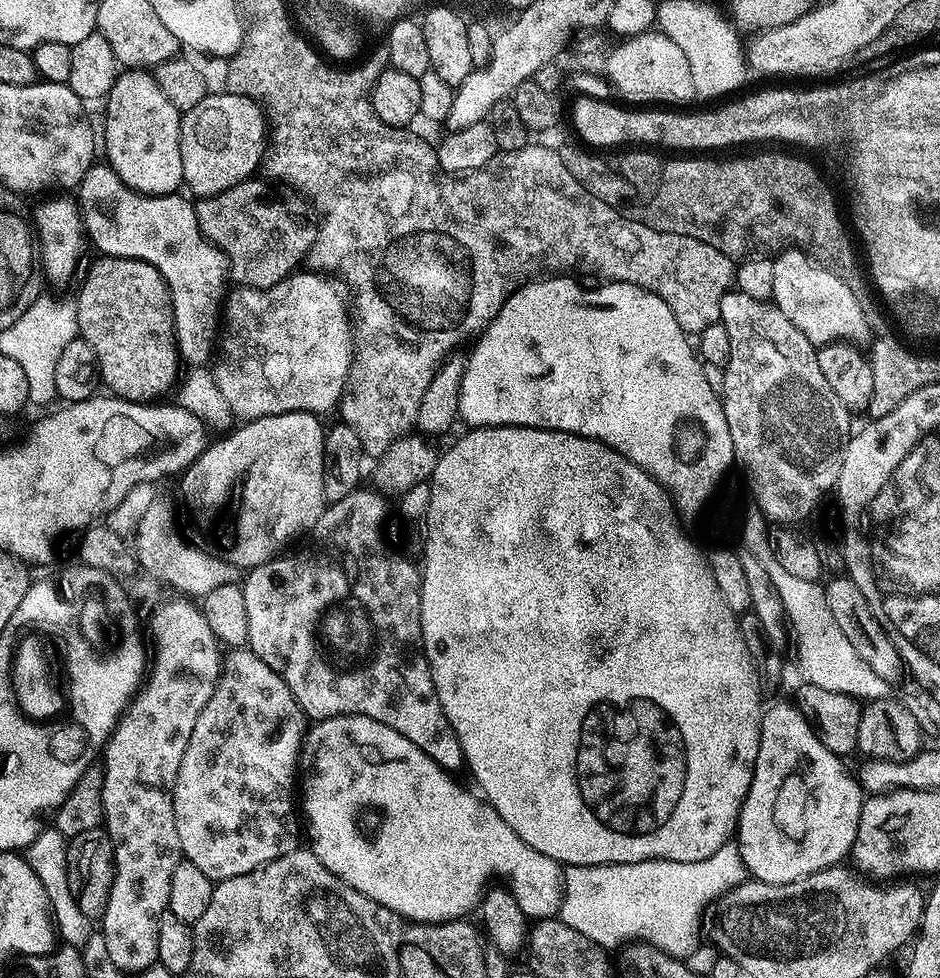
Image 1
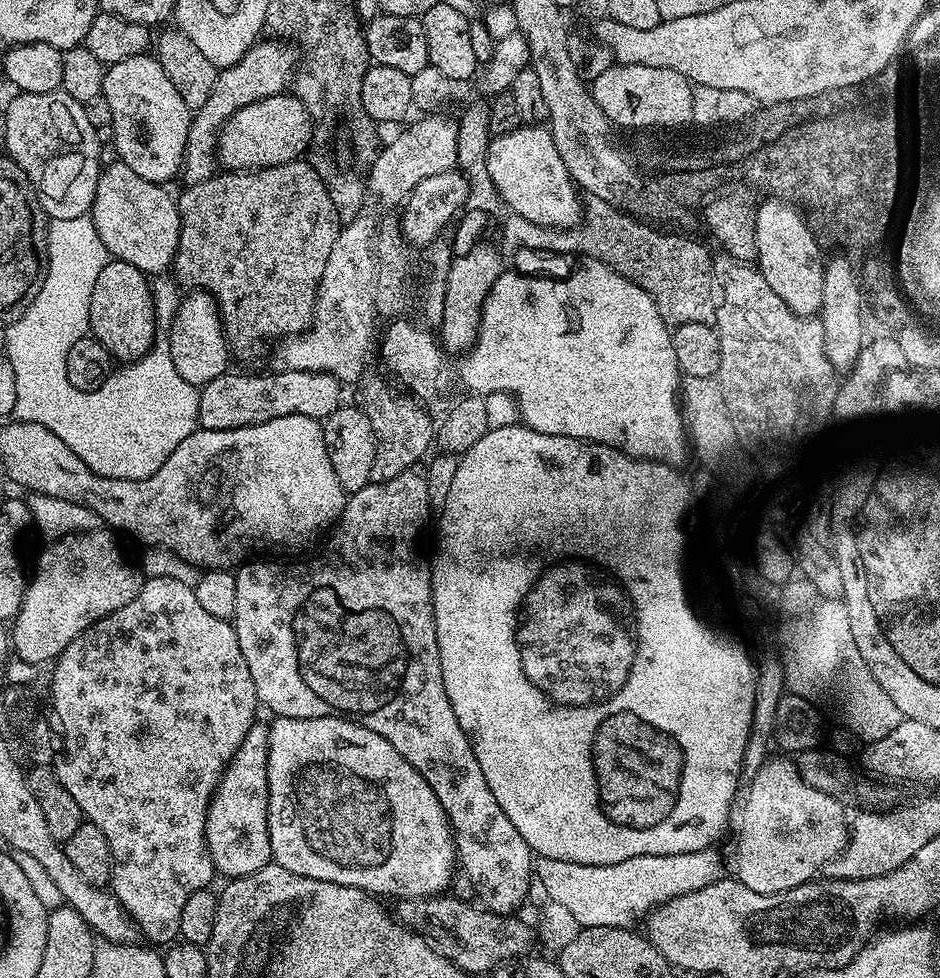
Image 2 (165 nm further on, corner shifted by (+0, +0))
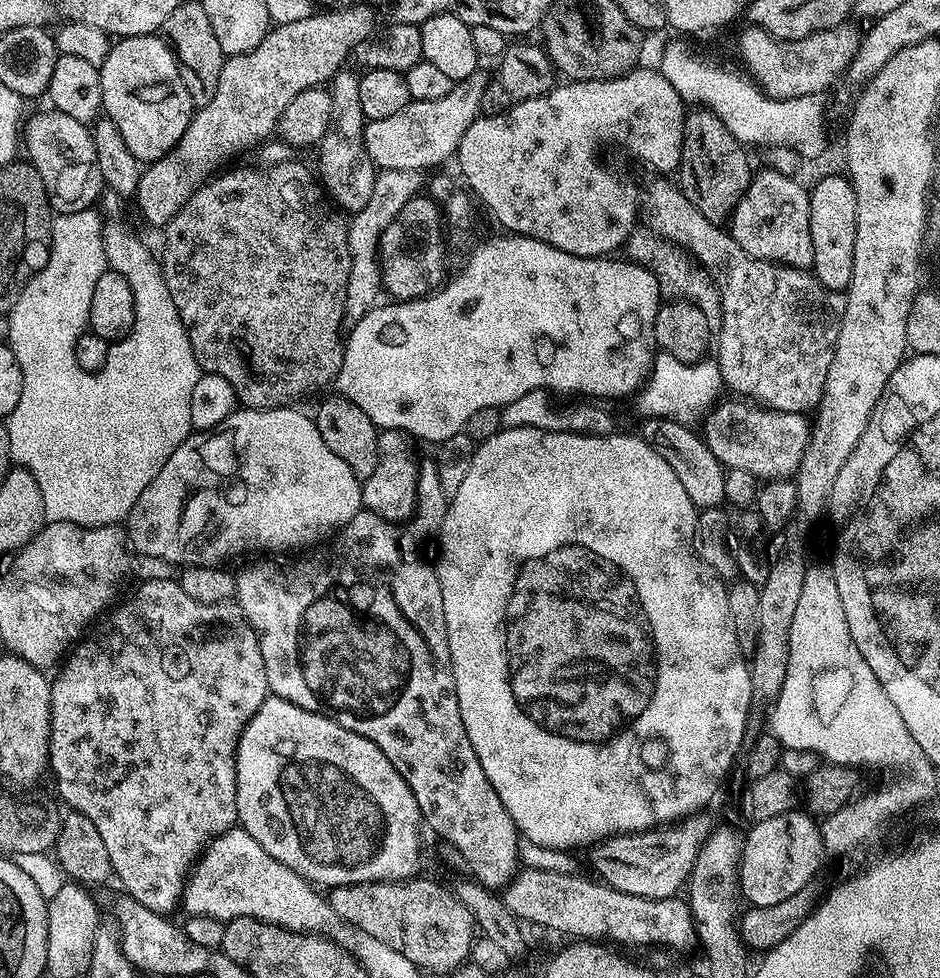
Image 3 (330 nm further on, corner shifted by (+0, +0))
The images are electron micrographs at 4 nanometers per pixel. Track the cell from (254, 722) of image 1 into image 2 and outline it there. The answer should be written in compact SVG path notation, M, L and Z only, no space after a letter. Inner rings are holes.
M260 722L253 723L232 759L227 761L220 784L208 804L206 842L213 869L219 875L221 872L224 878L249 876L262 870L262 866L273 863L268 829L268 728L260 725Z

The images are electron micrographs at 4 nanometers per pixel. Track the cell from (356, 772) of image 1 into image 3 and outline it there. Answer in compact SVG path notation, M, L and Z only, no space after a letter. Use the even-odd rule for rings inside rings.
M269 695L268 699L262 702L254 718L250 718L250 722L244 726L244 732L236 747L236 818L239 827L245 828L250 838L254 838L254 842L258 842L258 846L262 846L266 854L270 854L270 858L282 862L282 866L294 870L316 886L362 882L379 884L382 880L406 880L419 873L416 871L420 868L420 807L402 774L398 774L398 770L390 766L390 758L386 758L386 754L382 754L382 750L378 750L378 746L370 742L370 738L362 738L362 734L354 734L354 730L343 728L339 719L323 712L299 708L297 704L291 704L280 696Z

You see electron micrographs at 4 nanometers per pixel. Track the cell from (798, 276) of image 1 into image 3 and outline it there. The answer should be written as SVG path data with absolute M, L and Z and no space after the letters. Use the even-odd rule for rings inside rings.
M780 172L753 175L752 183L732 212L730 231L738 246L756 260L785 264L787 268L811 269L814 246L810 242L808 192L798 181Z

